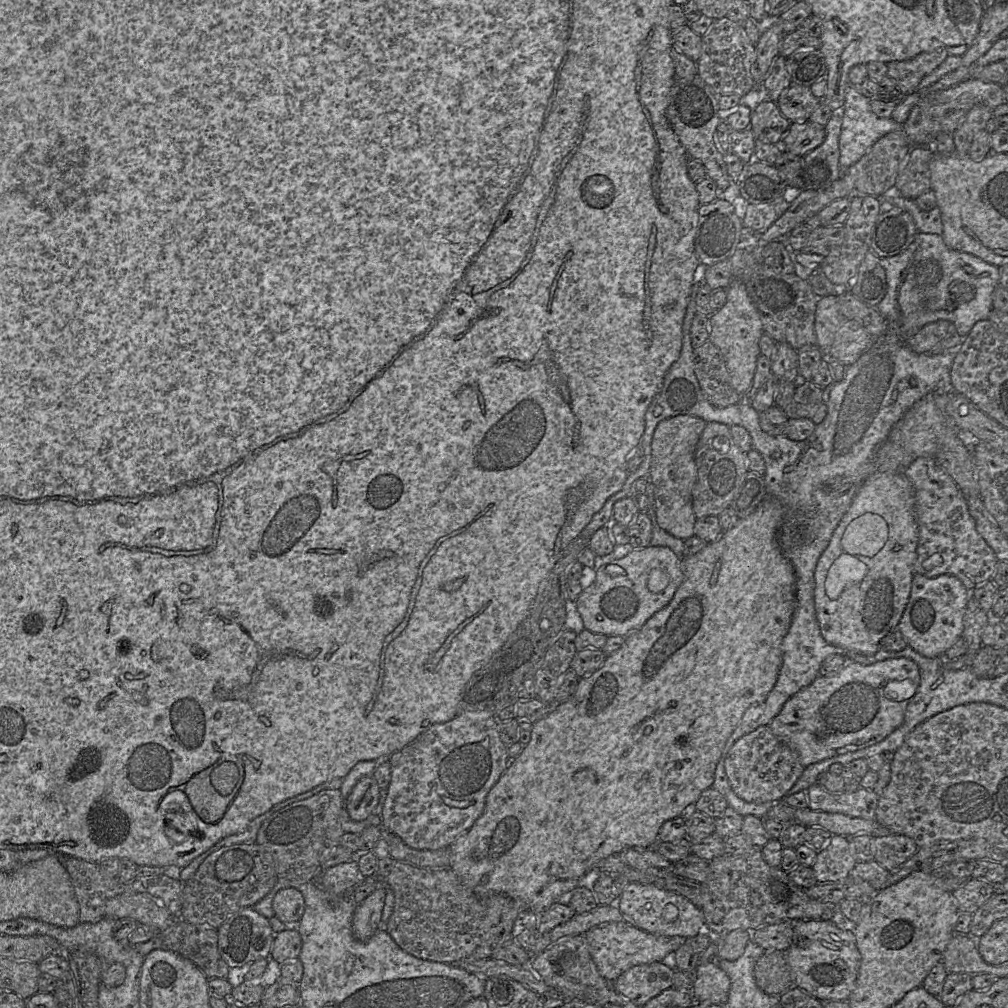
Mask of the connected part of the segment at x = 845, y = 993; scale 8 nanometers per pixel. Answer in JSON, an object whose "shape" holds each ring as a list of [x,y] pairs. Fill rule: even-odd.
{"shape":[[[802,920],[794,922],[793,932],[786,959],[794,986],[819,1001],[847,1001],[855,988],[861,964],[853,929],[840,929],[831,920]]]}

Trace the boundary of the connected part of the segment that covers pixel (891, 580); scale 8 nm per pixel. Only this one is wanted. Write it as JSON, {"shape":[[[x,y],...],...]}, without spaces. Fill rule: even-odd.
{"shape":[[[874,473],[869,476],[857,491],[852,503],[841,518],[833,531],[828,546],[821,554],[815,574],[814,601],[816,619],[818,621],[823,638],[834,646],[845,652],[856,652],[863,655],[874,655],[883,647],[883,639],[897,630],[899,621],[908,603],[911,585],[914,576],[914,565],[917,560],[918,545],[918,524],[914,513],[914,489],[911,482],[904,473]],[[864,513],[875,513],[880,515],[888,526],[888,539],[883,548],[873,557],[855,556],[867,566],[867,573],[864,578],[856,583],[848,585],[837,599],[827,596],[825,581],[827,572],[833,562],[843,553],[841,538],[845,528],[854,519]]]}

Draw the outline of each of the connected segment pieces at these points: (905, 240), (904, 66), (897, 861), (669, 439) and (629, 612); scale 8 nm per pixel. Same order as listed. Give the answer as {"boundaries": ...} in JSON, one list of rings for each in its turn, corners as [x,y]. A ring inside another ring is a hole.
{"boundaries":[[[[893,207],[878,215],[872,231],[871,251],[878,258],[896,256],[914,242],[918,233],[912,215]]],[[[947,49],[922,52],[904,61],[887,63],[887,75],[898,84],[903,97],[918,91],[921,80],[933,72],[948,57]]],[[[889,834],[873,836],[874,861],[891,872],[901,867],[917,851],[915,841],[908,836]]],[[[691,415],[671,417],[657,425],[652,438],[649,482],[654,487],[656,520],[663,530],[682,541],[695,535],[697,518],[692,508],[692,490],[697,479],[695,452],[706,424]]],[[[648,546],[634,549],[623,558],[614,559],[610,563],[624,569],[621,576],[610,577],[603,567],[596,569],[593,582],[582,590],[575,601],[584,629],[607,637],[626,637],[639,630],[649,618],[670,603],[683,582],[682,558],[684,557],[677,556],[668,547]],[[654,569],[660,569],[669,576],[669,584],[659,593],[652,593],[647,588],[649,574]]]]}

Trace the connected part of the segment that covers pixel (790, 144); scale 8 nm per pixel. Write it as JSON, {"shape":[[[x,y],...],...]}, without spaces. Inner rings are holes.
{"shape":[[[809,121],[791,123],[781,140],[781,148],[803,157],[818,147],[825,139],[825,127]]]}

